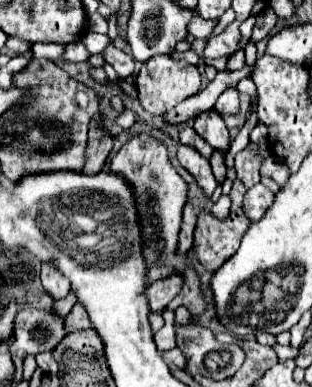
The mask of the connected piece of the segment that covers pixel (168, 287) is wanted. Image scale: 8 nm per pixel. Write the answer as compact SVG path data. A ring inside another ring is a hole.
M174 272L172 276L166 276L162 280L156 280L148 286L148 300L152 312L162 312L162 308L168 306L168 302L182 290L184 276L180 272Z

